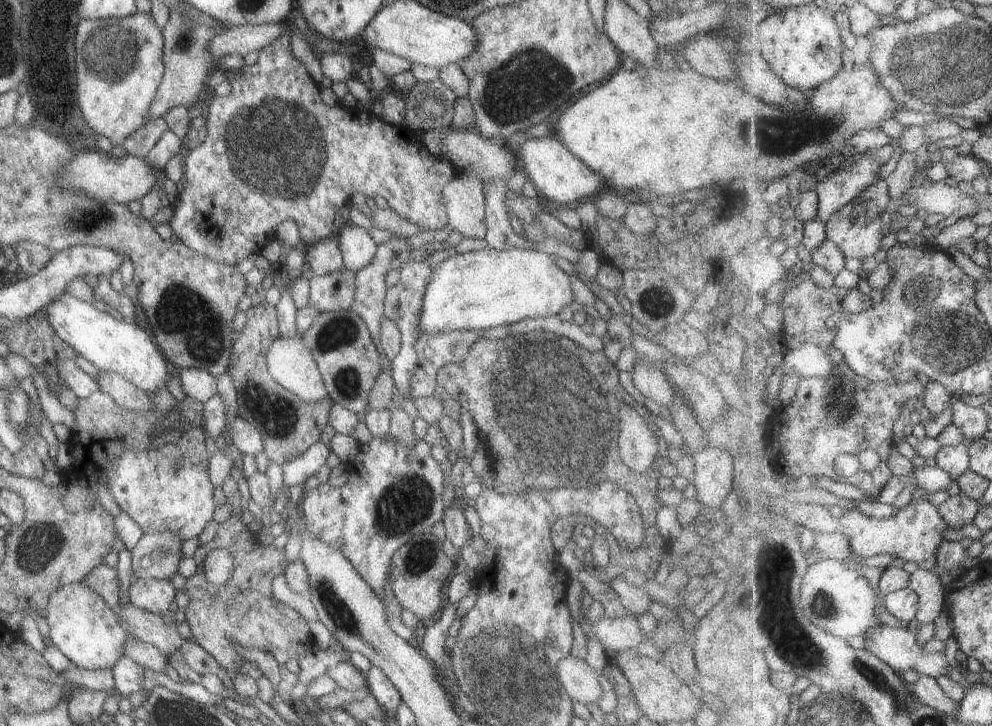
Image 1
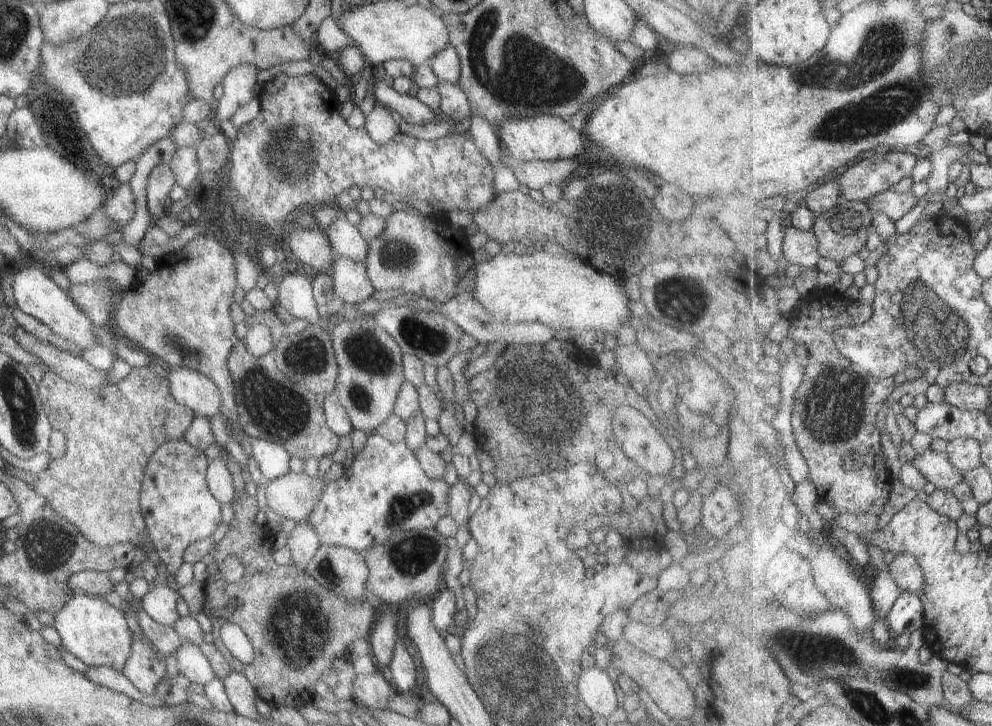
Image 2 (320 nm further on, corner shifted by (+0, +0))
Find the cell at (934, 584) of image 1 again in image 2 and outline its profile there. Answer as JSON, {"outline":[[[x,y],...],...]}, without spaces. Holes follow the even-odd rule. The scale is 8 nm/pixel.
{"outline":[[[899,553],[895,560],[888,566],[888,571],[893,575],[899,588],[905,592],[915,594],[924,593],[927,585],[927,572],[922,568],[918,558],[911,553]]]}

